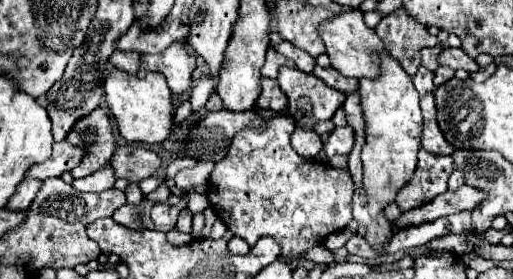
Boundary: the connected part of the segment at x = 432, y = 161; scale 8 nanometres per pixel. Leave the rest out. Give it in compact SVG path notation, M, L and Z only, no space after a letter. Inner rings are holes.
M424 148L418 152L418 166L412 180L396 196L396 204L402 212L418 208L434 200L434 196L446 192L448 176L452 174L452 156L430 154Z

